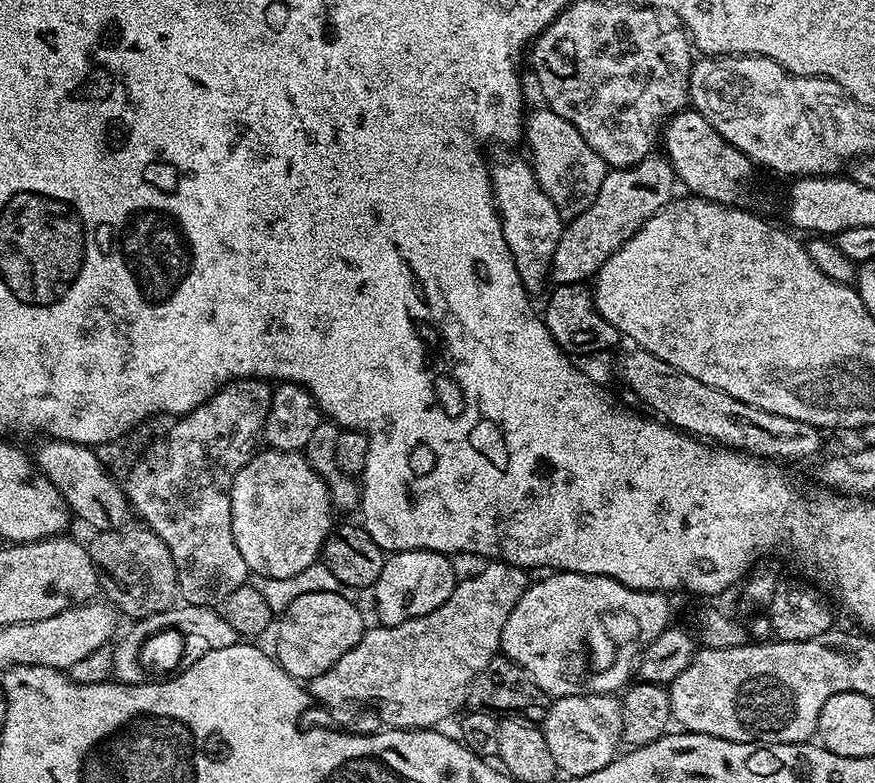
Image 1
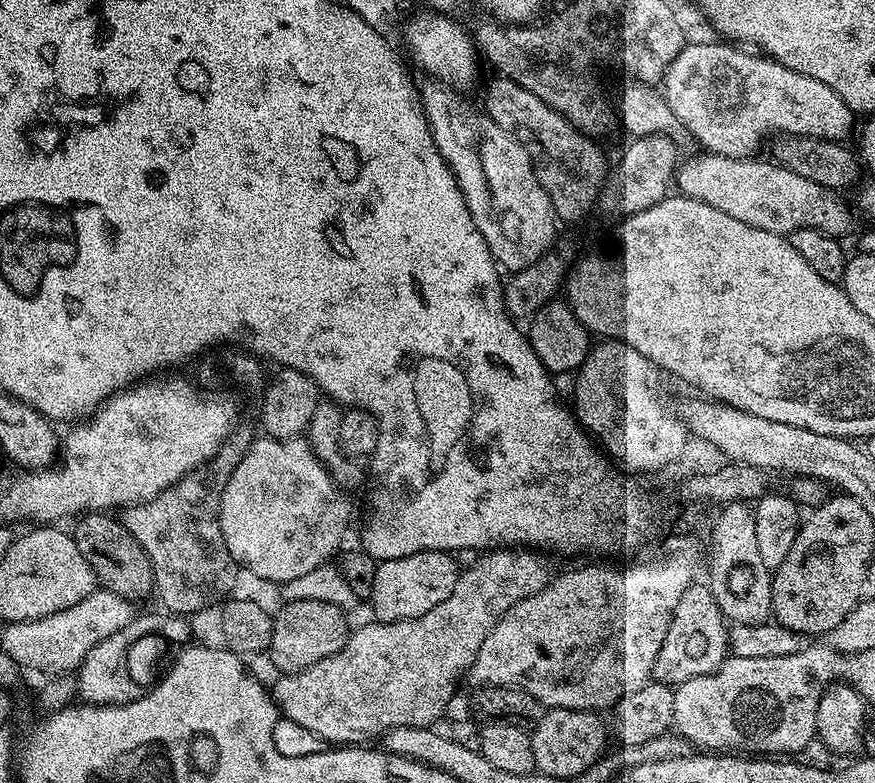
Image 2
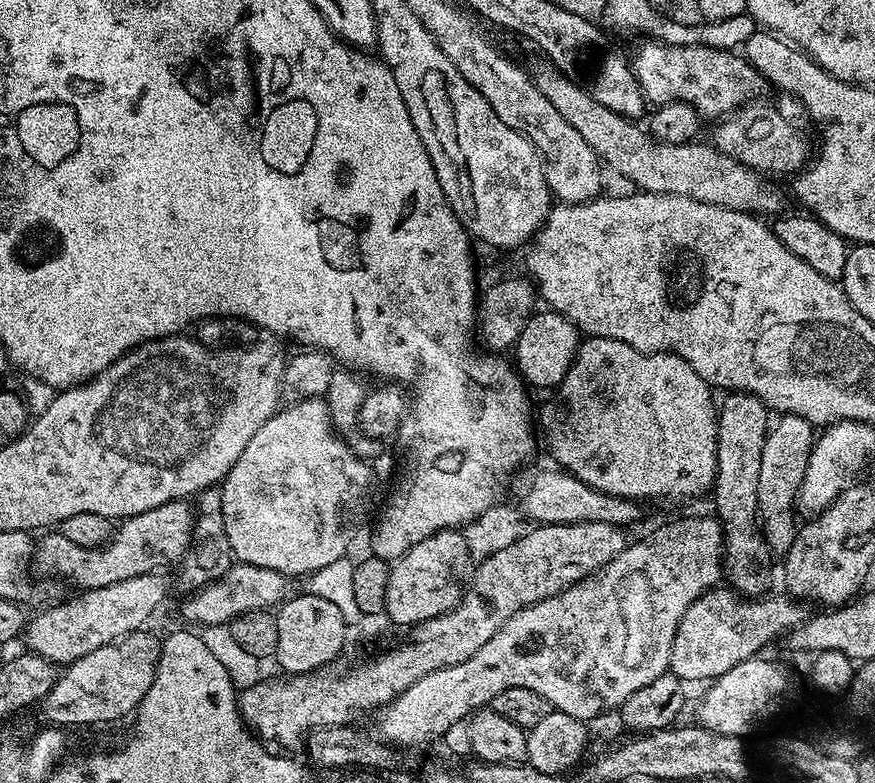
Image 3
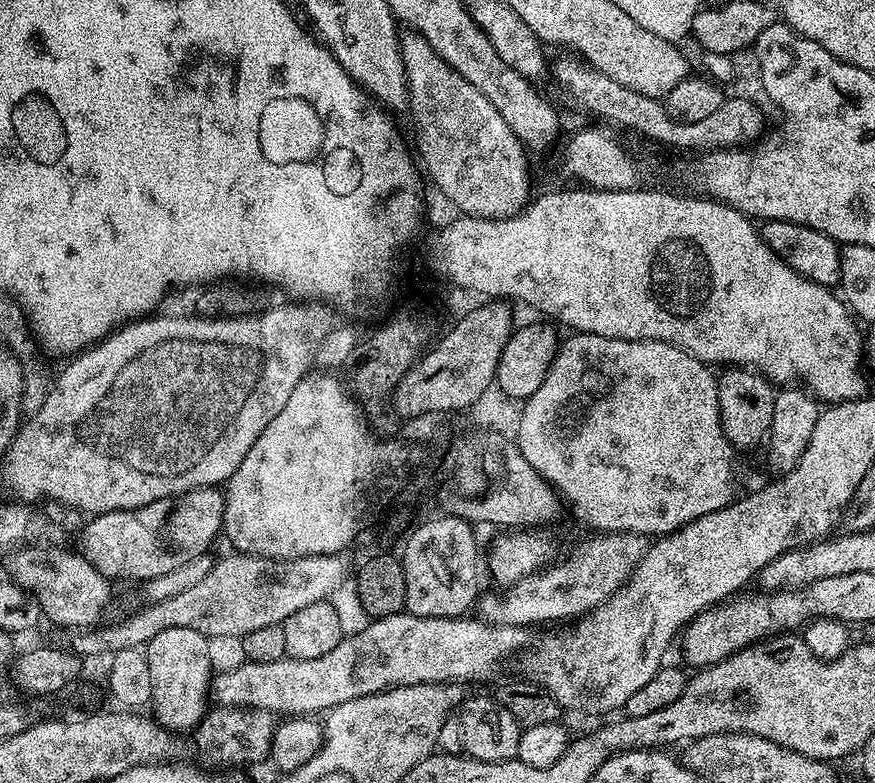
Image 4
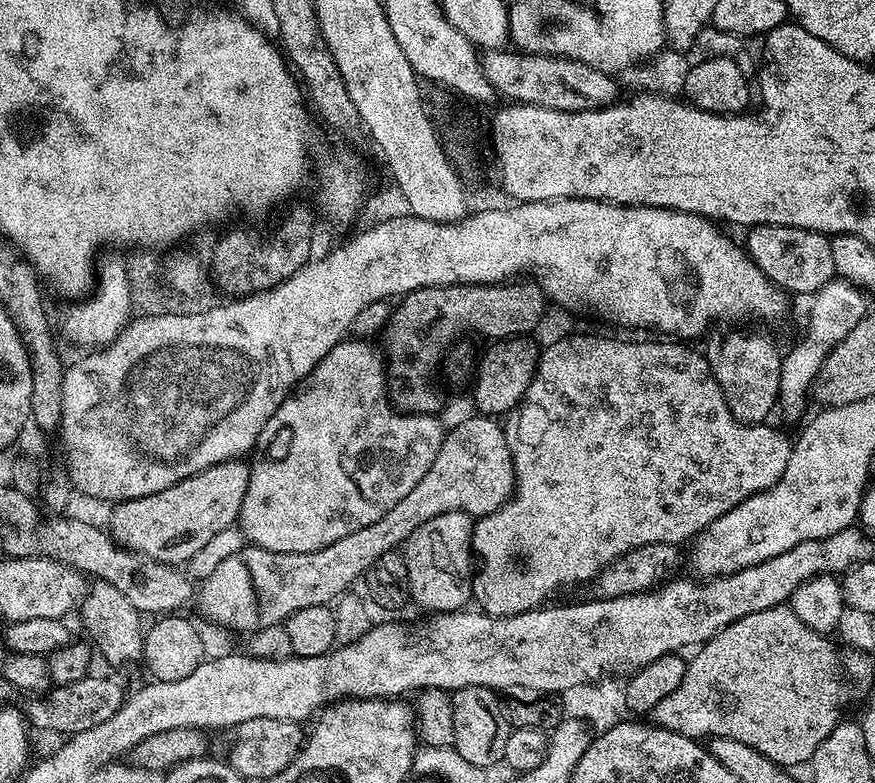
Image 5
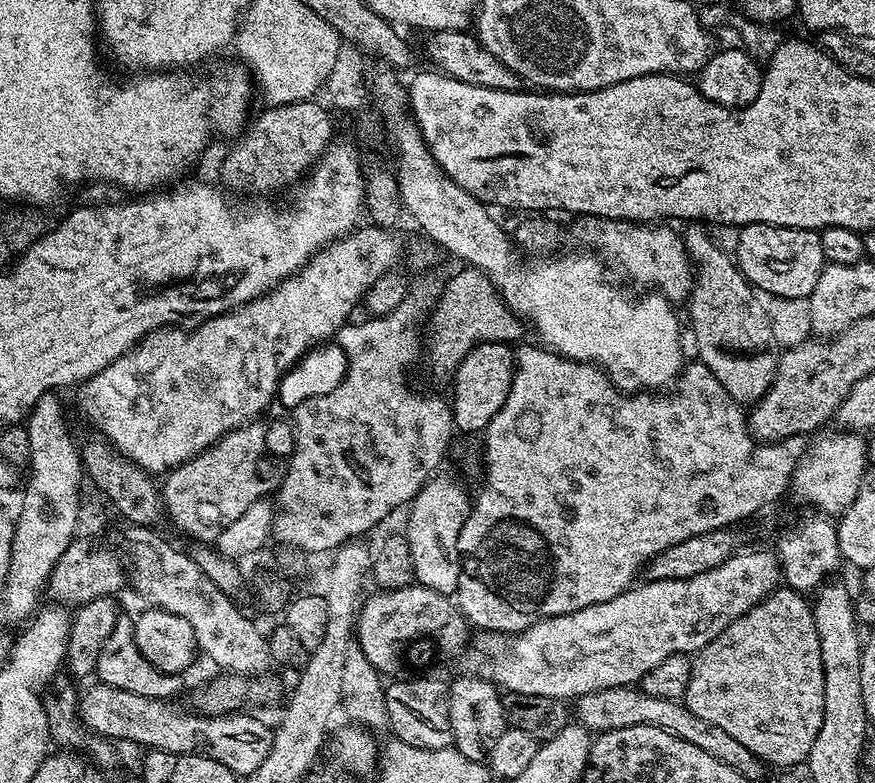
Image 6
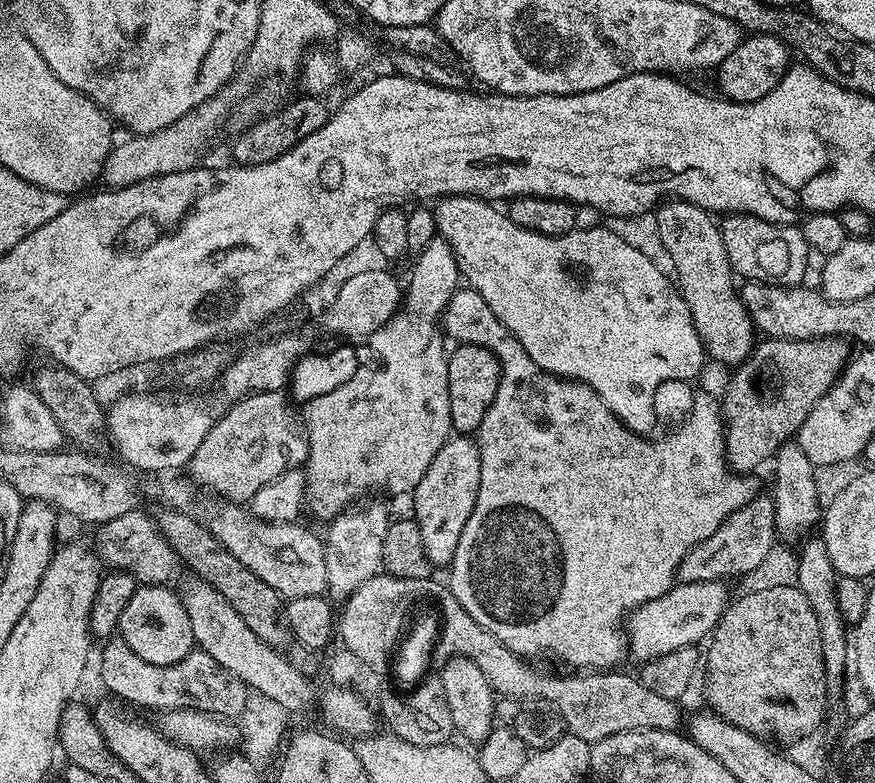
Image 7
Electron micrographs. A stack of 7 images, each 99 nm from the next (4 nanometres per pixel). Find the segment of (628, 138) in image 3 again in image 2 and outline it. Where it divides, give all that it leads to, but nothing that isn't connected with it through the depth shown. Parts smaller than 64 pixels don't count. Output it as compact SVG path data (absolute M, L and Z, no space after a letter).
M699 153L683 159L677 167L674 182L681 195L704 201L747 225L780 235L790 236L798 229L820 229L842 238L852 228L854 216L840 197L843 195L833 188L824 187L770 160Z

